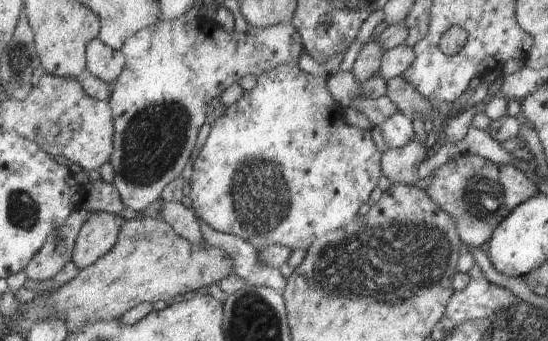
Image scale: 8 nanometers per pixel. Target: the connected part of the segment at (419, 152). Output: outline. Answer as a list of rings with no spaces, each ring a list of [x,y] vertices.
[[[377,126],[372,128],[375,145],[381,149],[380,165],[382,175],[387,177],[391,184],[411,185],[417,179],[419,166],[427,159],[429,144],[420,143],[418,139],[411,139],[405,147],[391,148],[381,137]]]

